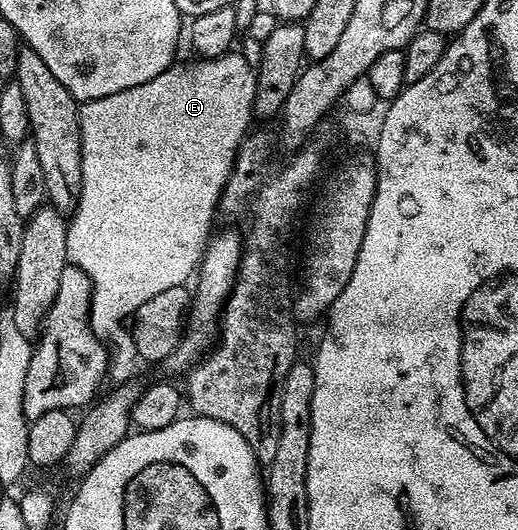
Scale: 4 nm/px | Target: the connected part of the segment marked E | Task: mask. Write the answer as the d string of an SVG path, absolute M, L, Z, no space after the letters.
M239 50L227 52L225 56L219 56L217 60L204 60L196 62L200 64L173 63L158 78L150 82L142 82L142 86L130 86L130 90L118 90L118 94L110 94L106 98L97 100L85 100L79 105L80 113L80 199L77 200L74 211L71 213L66 234L66 254L68 263L73 268L82 270L86 278L92 283L92 303L90 305L90 323L92 333L103 340L110 349L108 361L109 381L119 386L135 381L136 364L138 357L136 347L132 341L132 333L126 327L126 321L135 317L138 306L142 302L150 302L154 294L162 294L170 286L185 286L193 279L200 263L200 257L204 255L204 245L210 239L212 215L217 215L220 195L224 192L226 182L230 178L236 162L236 151L244 143L249 135L248 123L254 120L252 103L256 93L256 68L246 62L246 58Z

